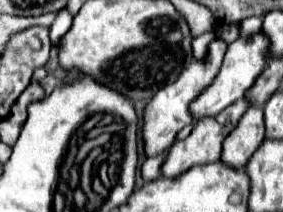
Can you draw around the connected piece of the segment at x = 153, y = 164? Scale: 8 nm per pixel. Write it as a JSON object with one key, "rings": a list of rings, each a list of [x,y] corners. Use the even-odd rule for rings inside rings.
{"rings":[[[153,156],[153,158],[147,158],[143,168],[141,168],[141,174],[145,180],[155,180],[161,176],[161,164],[163,164],[163,158],[165,156]]]}

